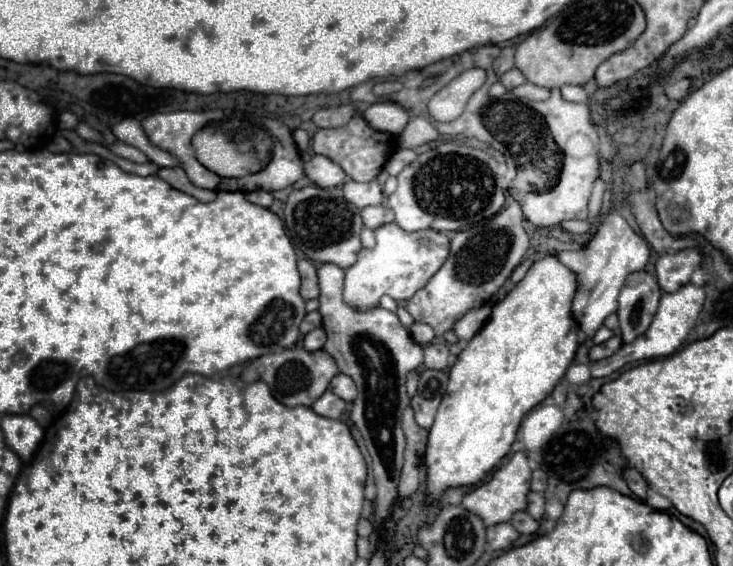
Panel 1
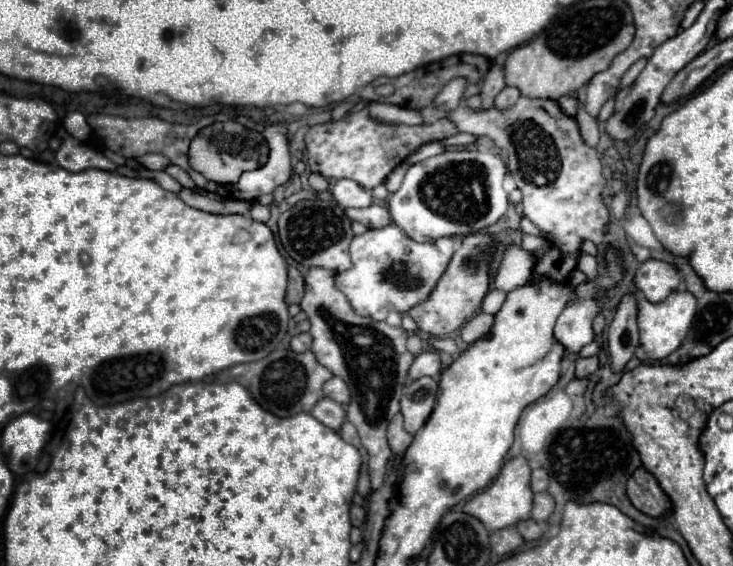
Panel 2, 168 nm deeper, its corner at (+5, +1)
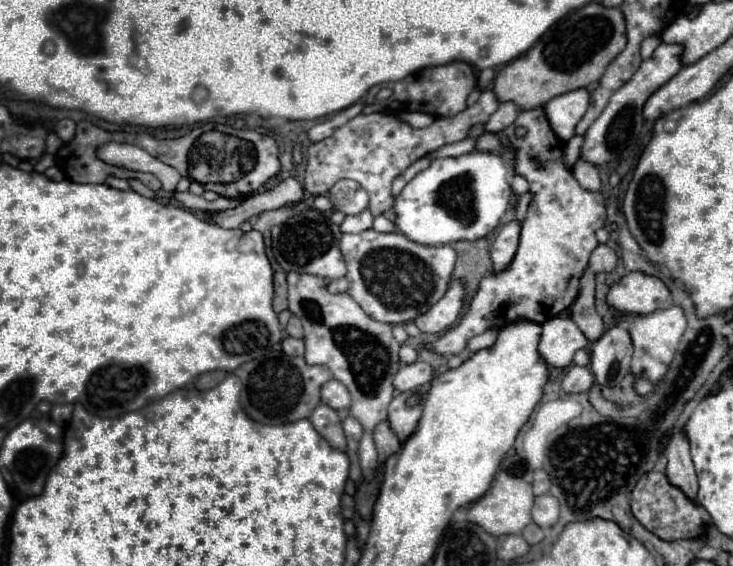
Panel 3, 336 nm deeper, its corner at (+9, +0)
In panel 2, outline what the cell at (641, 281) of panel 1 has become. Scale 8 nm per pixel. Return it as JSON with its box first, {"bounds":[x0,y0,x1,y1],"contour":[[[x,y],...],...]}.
{"bounds":[608,293,638,371],"contour":[[[626,293],[608,329],[612,369],[620,371],[630,361],[636,347],[638,347],[638,301],[632,293]]]}

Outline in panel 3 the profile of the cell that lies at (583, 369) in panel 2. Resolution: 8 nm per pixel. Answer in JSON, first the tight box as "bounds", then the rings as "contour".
{"bounds":[562,366,594,394],"contour":[[[570,366],[568,374],[562,380],[562,392],[564,394],[578,394],[578,392],[588,392],[590,386],[594,384],[594,376],[588,368],[582,366]]]}

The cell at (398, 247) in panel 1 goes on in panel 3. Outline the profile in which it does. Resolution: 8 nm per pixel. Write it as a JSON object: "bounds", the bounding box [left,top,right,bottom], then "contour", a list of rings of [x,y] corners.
{"bounds":[328,230,456,324],"contour":[[[364,230],[360,234],[344,234],[340,238],[342,256],[344,256],[346,264],[360,264],[360,266],[348,268],[348,274],[344,278],[332,280],[328,284],[328,290],[332,294],[348,292],[362,306],[362,310],[368,316],[372,316],[374,320],[378,320],[378,322],[386,322],[386,324],[410,322],[410,320],[418,318],[418,314],[424,314],[426,310],[430,310],[444,296],[444,292],[448,290],[452,270],[454,270],[454,262],[456,262],[456,252],[450,248],[449,245],[451,244],[440,245],[444,246],[416,244],[416,242],[408,240],[404,234],[400,234],[400,232],[380,234],[376,230]]]}

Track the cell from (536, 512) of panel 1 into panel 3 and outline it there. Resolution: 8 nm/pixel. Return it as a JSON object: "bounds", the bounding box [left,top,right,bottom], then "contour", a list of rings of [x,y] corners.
{"bounds":[532,494,560,528],"contour":[[[544,494],[544,496],[536,498],[534,508],[532,508],[532,518],[538,526],[542,526],[542,528],[554,526],[558,522],[558,514],[560,514],[558,500],[552,494]]]}

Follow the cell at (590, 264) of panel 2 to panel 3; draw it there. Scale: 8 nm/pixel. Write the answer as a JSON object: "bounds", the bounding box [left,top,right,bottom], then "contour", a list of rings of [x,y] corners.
{"bounds":[632,306,687,396],"contour":[[[668,306],[662,310],[656,310],[646,316],[632,316],[632,344],[634,344],[634,354],[632,354],[632,376],[634,376],[634,390],[640,396],[646,396],[654,390],[656,382],[660,382],[674,360],[674,350],[678,348],[680,340],[686,330],[687,320],[684,318],[682,308],[678,306]]]}

